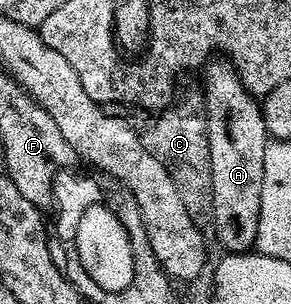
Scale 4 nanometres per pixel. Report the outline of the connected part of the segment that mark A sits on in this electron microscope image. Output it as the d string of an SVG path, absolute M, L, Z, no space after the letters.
M230 62L206 64L203 91L207 94L205 122L213 169L213 232L227 253L247 253L257 241L261 217L261 185L265 177L265 149L269 142L262 106L239 80Z

